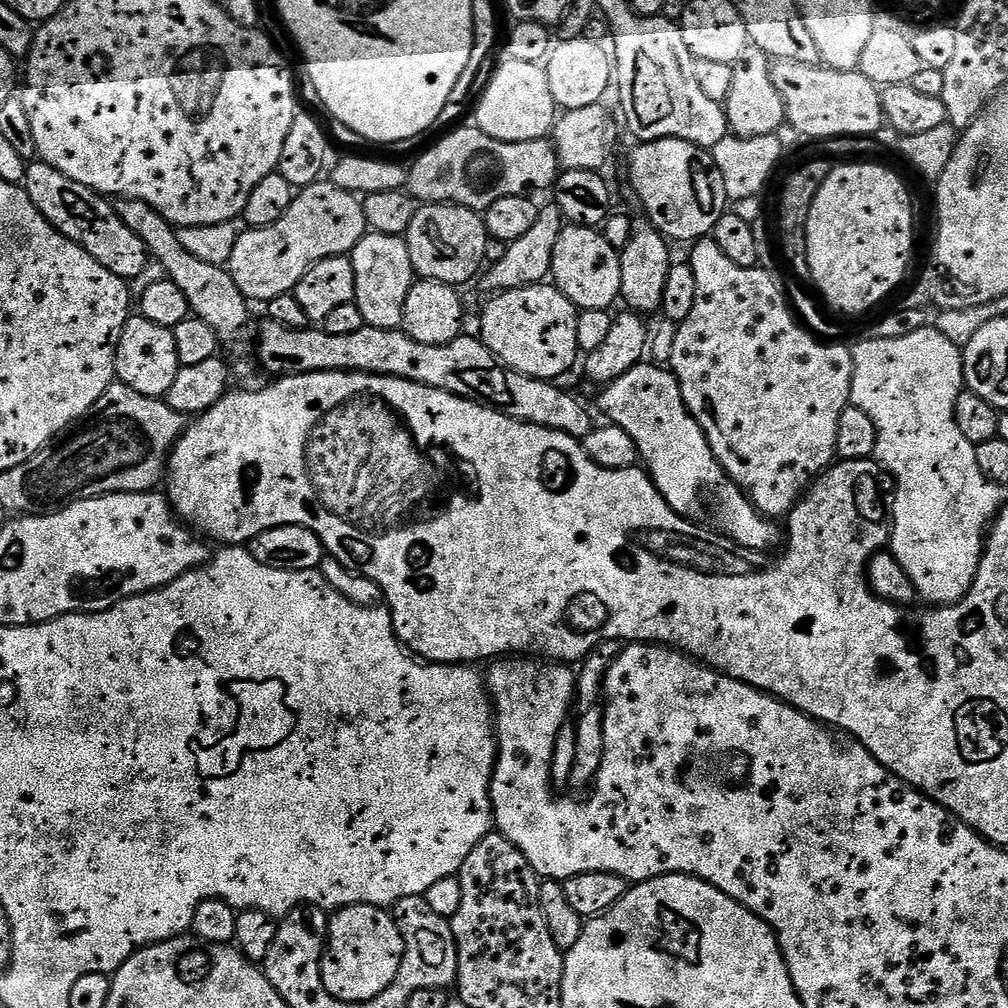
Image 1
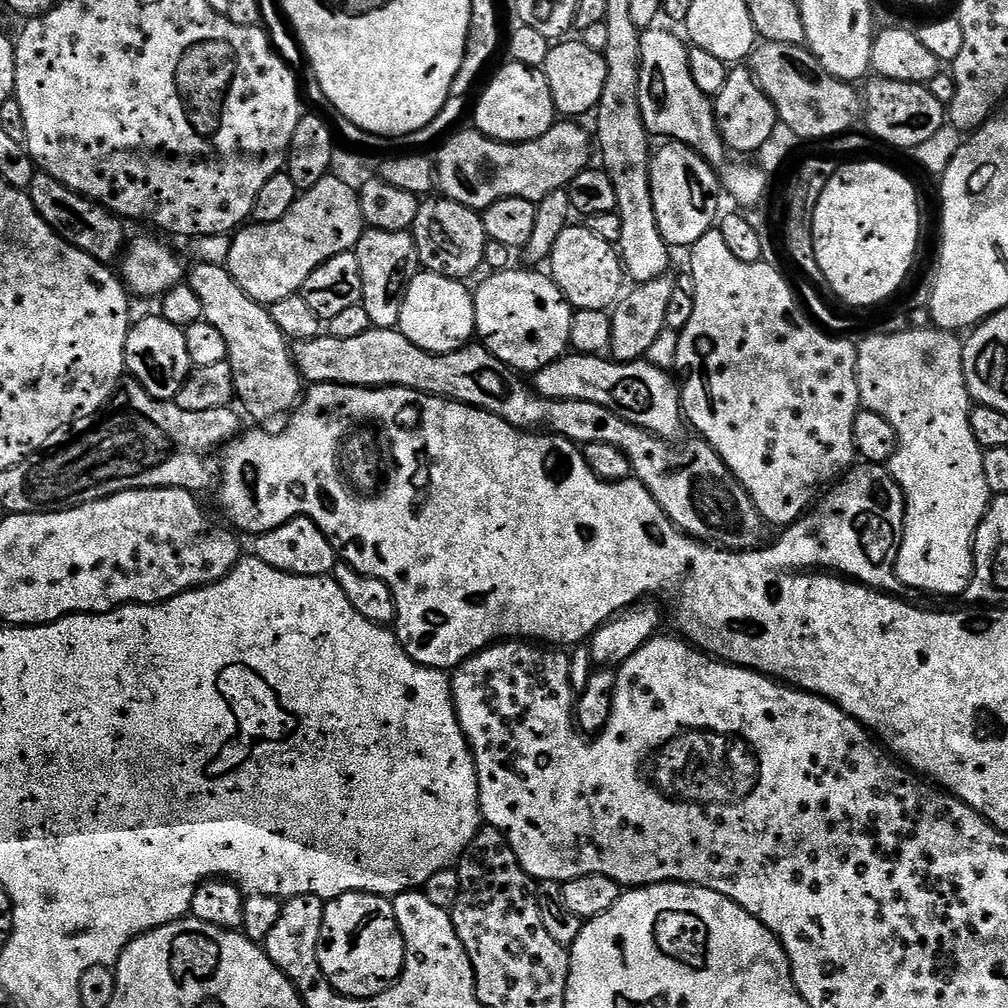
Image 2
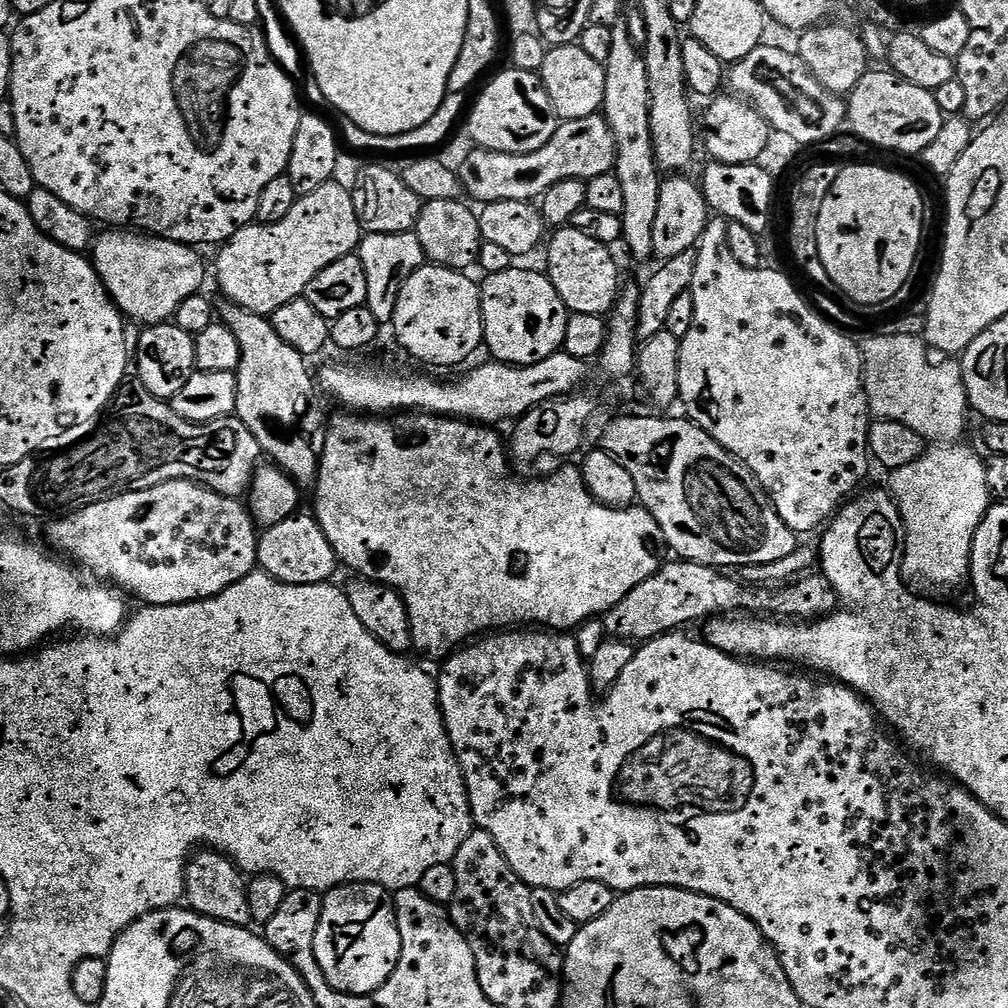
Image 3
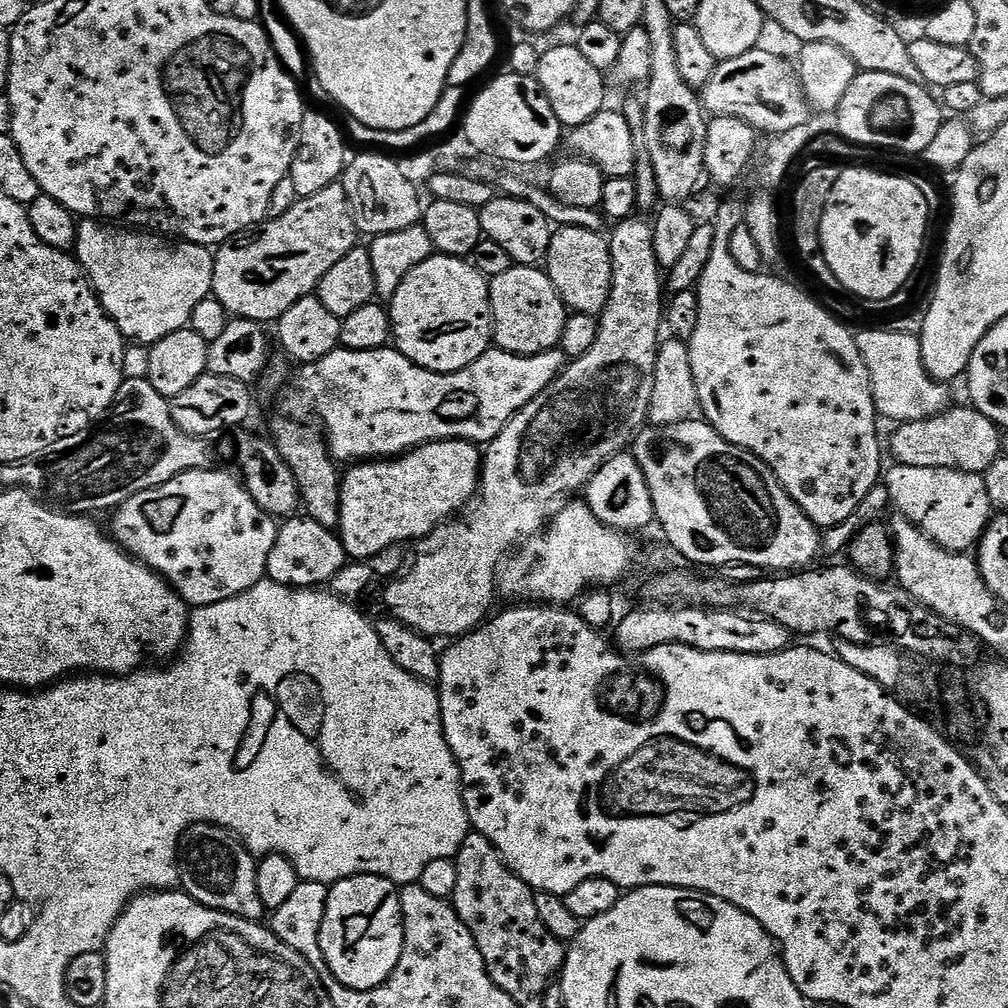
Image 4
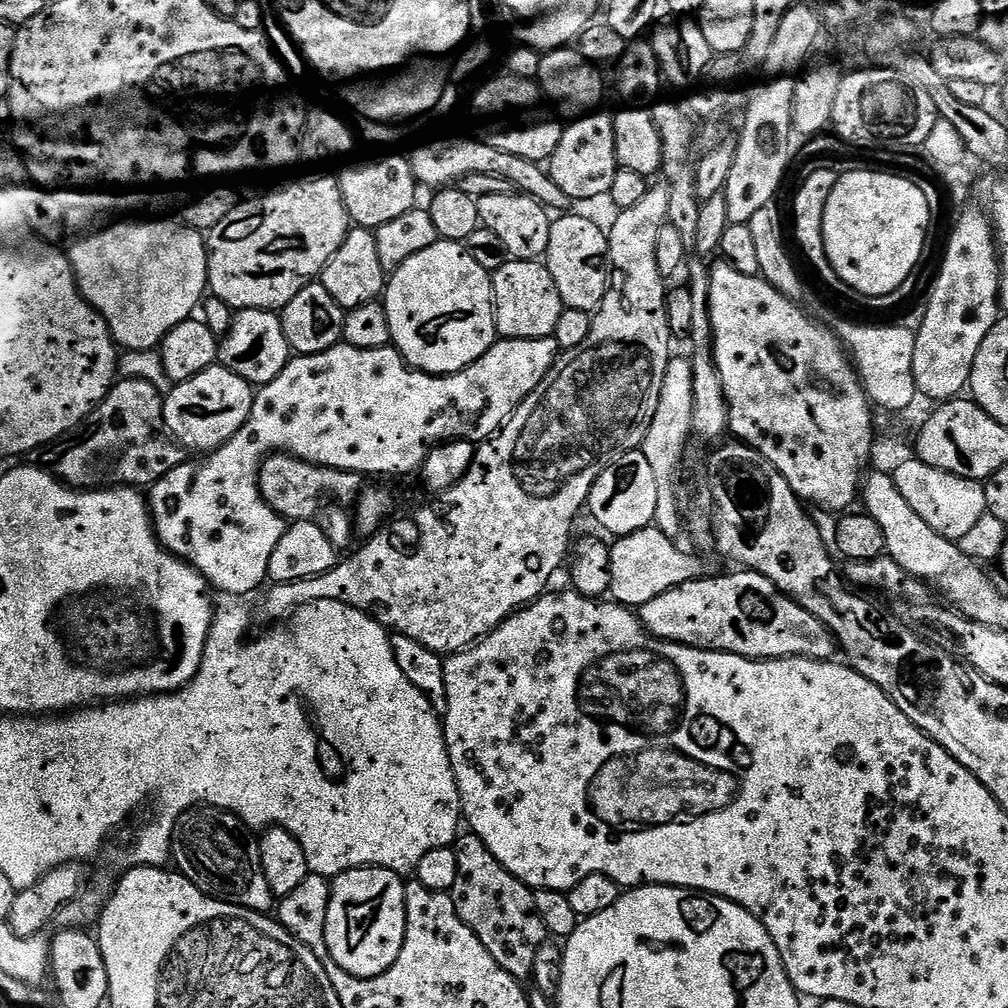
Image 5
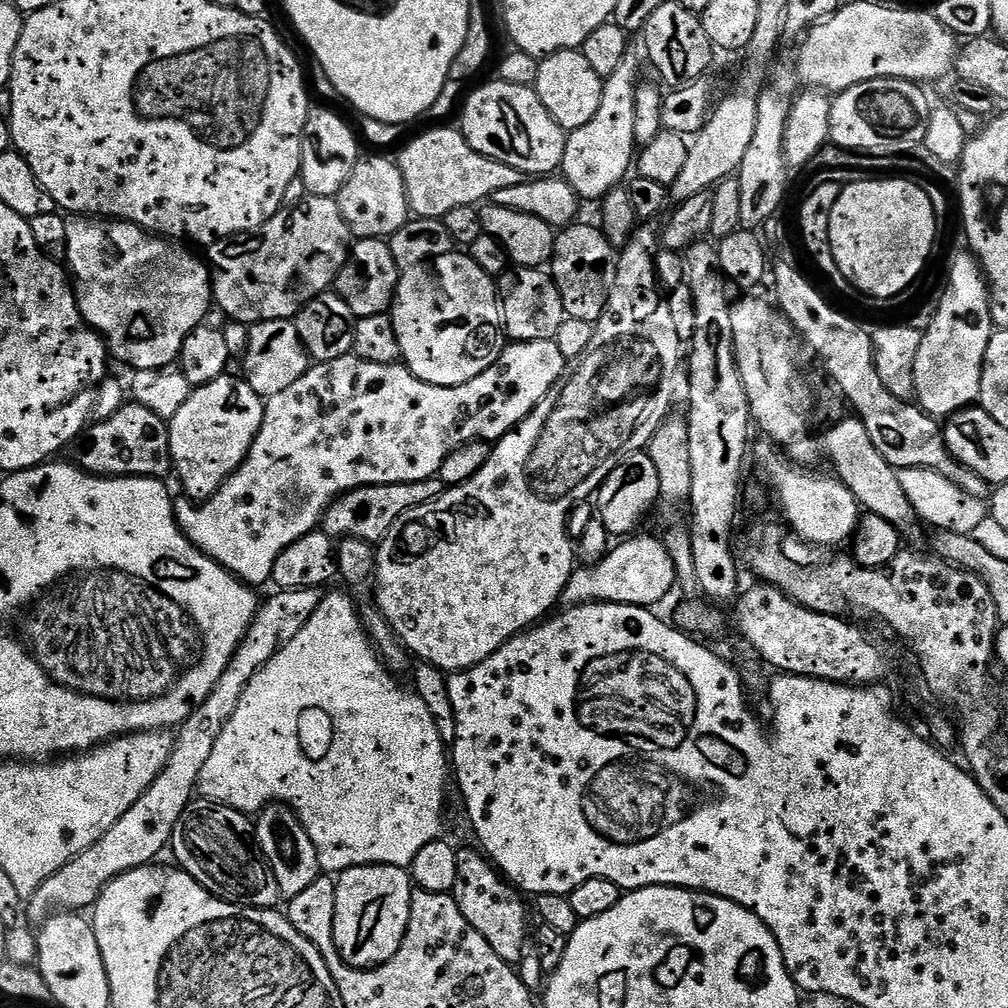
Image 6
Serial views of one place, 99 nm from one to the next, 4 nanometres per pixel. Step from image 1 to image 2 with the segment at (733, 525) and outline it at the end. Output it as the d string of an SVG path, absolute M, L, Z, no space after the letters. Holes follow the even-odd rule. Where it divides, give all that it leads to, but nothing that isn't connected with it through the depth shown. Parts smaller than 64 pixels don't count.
M565 354L535 373L534 387L539 396L551 400L580 399L582 402L597 403L650 435L672 442L676 440L674 438L679 434L680 427L686 424L682 411L682 388L672 374L647 359L618 364L603 355Z

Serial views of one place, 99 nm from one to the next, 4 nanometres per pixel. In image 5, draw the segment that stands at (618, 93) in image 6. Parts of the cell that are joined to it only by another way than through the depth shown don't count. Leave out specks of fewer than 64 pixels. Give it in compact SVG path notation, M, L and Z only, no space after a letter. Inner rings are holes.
M593 111L581 115L572 125L565 127L560 134L558 150L547 161L548 177L566 194L570 202L576 200L600 200L609 195L614 186L618 171L616 163L616 117L610 111Z

